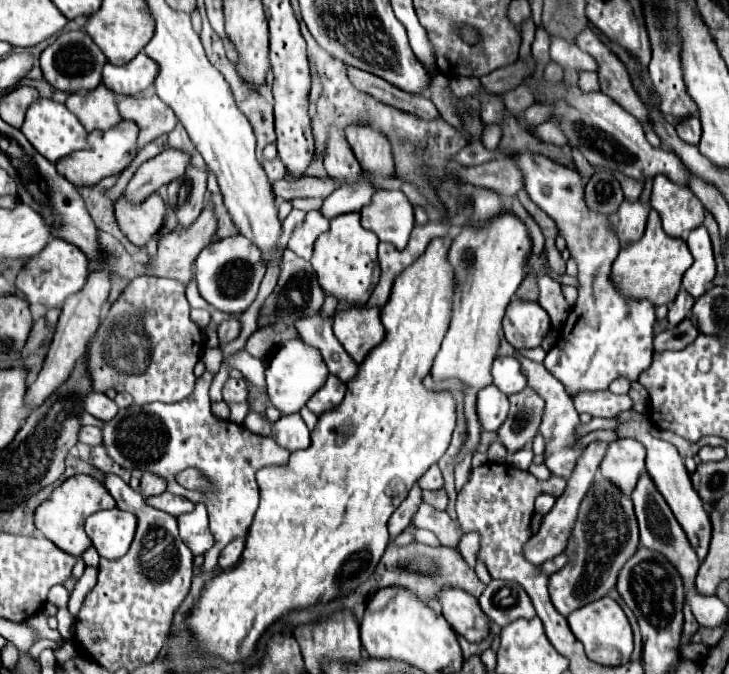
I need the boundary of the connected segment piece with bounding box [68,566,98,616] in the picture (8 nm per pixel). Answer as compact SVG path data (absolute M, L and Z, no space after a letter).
M87 566L82 577L76 582L68 602L68 610L73 616L77 616L85 596L95 586L97 575L97 568Z

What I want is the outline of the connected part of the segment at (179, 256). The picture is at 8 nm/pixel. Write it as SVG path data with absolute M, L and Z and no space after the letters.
M207 204L201 212L201 216L187 228L175 228L169 234L163 234L157 242L157 252L153 256L149 256L147 262L147 274L151 276L165 276L165 278L175 278L183 284L189 284L191 280L191 264L195 262L195 256L207 246L211 244L211 238L215 236L215 228L217 228L217 220L213 216L213 208L211 204Z

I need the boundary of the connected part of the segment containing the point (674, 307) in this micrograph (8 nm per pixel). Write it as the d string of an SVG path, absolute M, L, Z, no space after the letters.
M681 290L675 298L675 302L669 306L669 314L667 314L667 320L669 320L669 326L677 326L683 318L689 316L691 308L693 308L695 300L693 296L689 296L685 290Z

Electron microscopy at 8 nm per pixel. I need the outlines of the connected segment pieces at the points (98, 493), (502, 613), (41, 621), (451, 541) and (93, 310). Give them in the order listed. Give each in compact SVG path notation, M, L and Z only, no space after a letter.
M77 474L77 476L71 476L69 480L65 480L61 486L57 486L53 490L53 494L43 504L37 506L35 516L33 516L35 528L63 552L81 556L91 546L91 540L83 530L85 518L99 510L107 510L113 506L115 506L113 496L107 492L107 488L99 480L95 480L87 474Z
M491 580L479 596L481 610L499 626L507 626L517 618L533 618L535 608L527 592L511 580Z
M37 613L35 615L36 616L32 616L27 621L35 630L35 636L37 640L40 640L40 638L51 638L51 640L59 640L59 642L63 642L61 634L59 634L58 630L51 629L48 626L47 618L42 616L42 613Z
M421 504L419 512L413 518L413 524L417 528L431 530L441 540L441 544L447 548L457 548L457 544L463 536L461 526L457 526L457 522L447 512L439 512L439 510L431 508L429 504Z
M103 270L103 272L89 274L85 288L81 288L81 292L77 292L77 294L69 296L69 300L65 300L49 354L43 362L43 368L41 368L37 380L29 386L29 392L27 392L27 404L31 410L37 408L47 396L51 396L55 392L55 388L61 384L61 380L65 380L65 376L71 374L75 362L85 354L89 340L97 332L101 308L103 308L103 304L107 304L107 296L109 296L109 274Z

